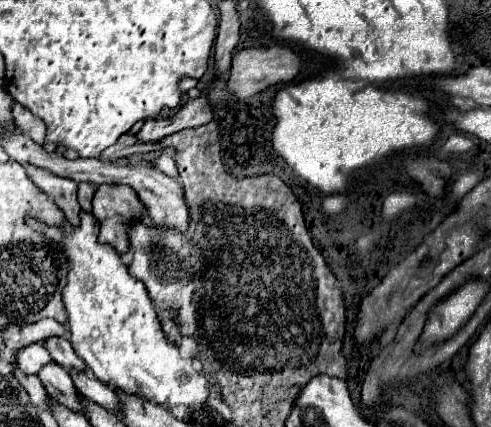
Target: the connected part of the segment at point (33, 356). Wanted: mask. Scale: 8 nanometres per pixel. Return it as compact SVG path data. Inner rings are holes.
M30 344L30 346L16 350L16 364L26 374L38 374L38 368L42 368L42 364L48 364L50 360L52 358L42 344Z

